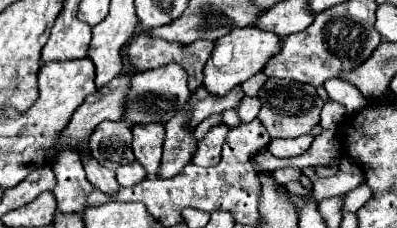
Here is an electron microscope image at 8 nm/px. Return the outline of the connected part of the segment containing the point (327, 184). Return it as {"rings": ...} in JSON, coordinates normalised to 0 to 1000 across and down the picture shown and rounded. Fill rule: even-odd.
{"rings":[[[864,684],[864,711],[854,719],[854,754],[834,781],[793,781],[788,789],[788,851],[783,886],[804,890],[821,868],[879,851],[879,833],[894,833],[914,798],[914,746],[899,711],[879,711],[879,693]]]}

